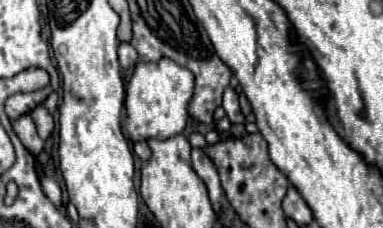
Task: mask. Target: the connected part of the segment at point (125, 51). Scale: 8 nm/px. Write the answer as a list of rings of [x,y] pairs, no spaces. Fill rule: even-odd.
[[[122,42],[122,44],[118,46],[118,62],[120,62],[120,66],[122,66],[124,70],[134,68],[136,62],[138,62],[138,52],[136,52],[128,42]]]

